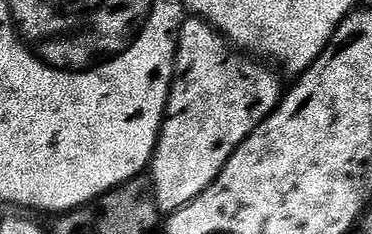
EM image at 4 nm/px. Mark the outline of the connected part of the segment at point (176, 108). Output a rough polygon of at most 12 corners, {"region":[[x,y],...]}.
{"region":[[207,20],[177,32],[147,168],[158,211],[213,184],[283,98]]}

